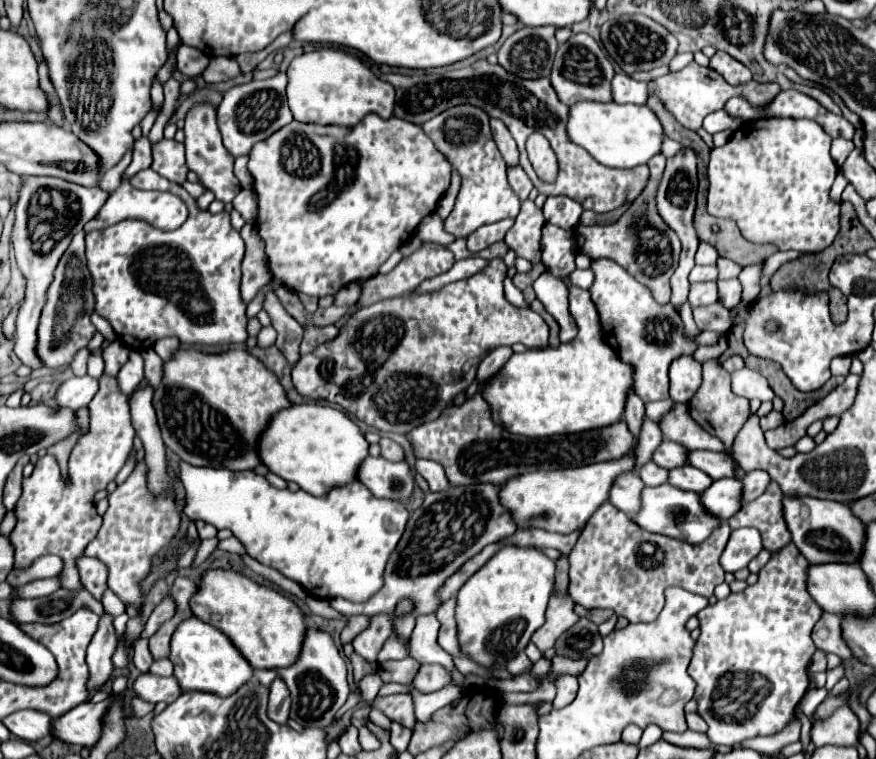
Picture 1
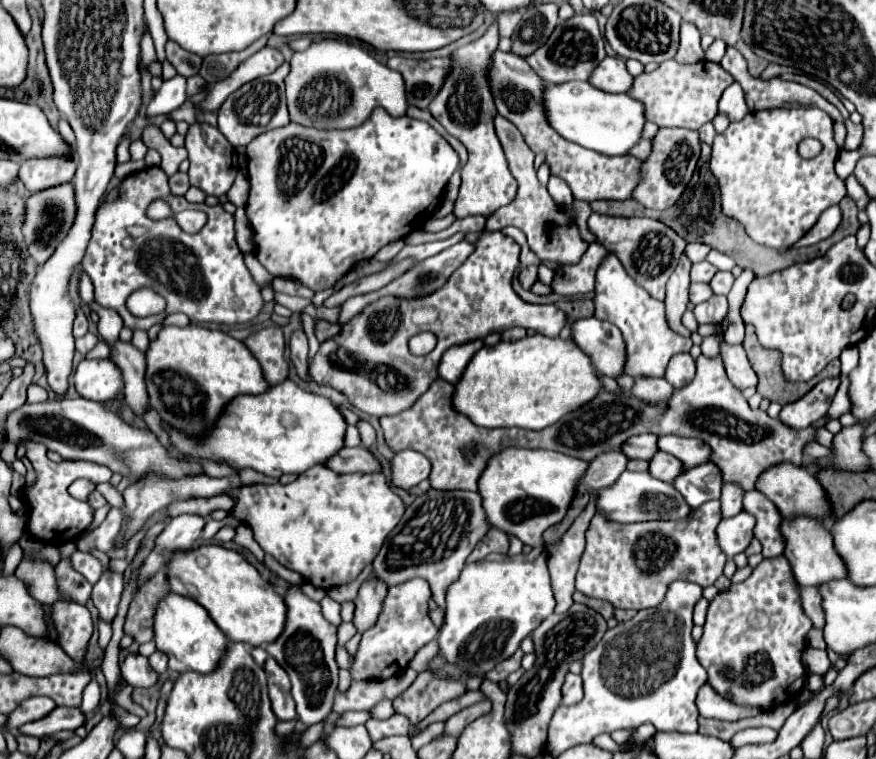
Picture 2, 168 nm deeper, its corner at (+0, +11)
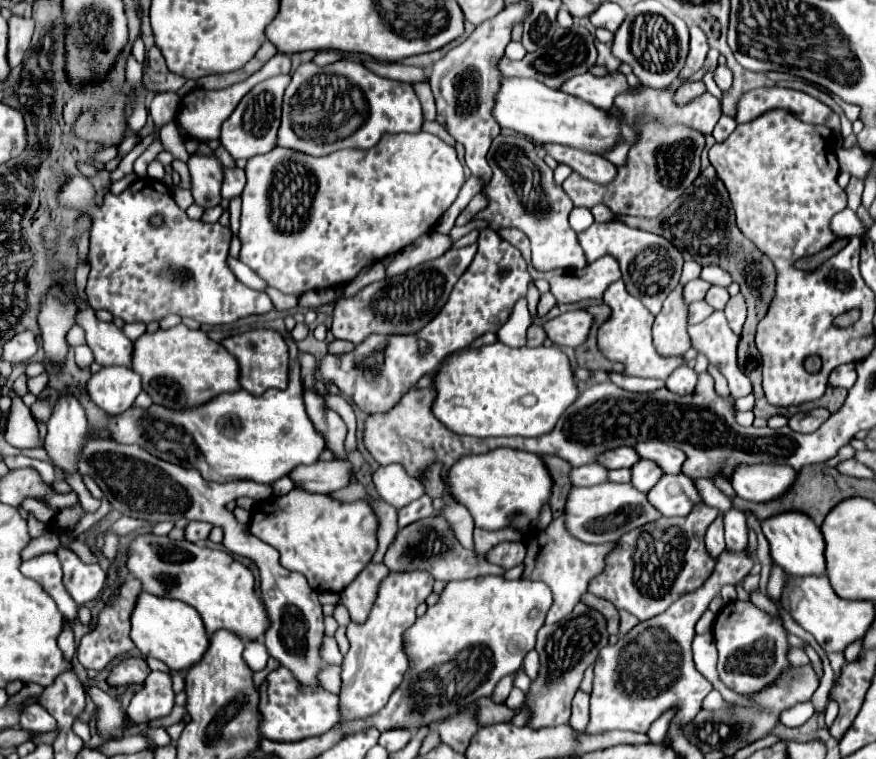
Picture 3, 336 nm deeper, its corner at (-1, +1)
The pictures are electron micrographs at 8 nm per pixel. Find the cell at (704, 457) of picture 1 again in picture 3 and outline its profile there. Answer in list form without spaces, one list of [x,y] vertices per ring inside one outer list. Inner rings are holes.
[[[643,441],[641,445],[633,445],[633,449],[637,449],[639,457],[655,461],[663,473],[681,473],[681,465],[685,461],[685,453],[681,449],[675,449],[663,441]]]

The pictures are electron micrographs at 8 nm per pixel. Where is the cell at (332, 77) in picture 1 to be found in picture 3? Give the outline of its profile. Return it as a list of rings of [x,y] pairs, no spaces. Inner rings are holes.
[[[339,61],[327,67],[303,63],[283,97],[277,147],[323,157],[339,149],[371,149],[387,133],[419,133],[423,111],[409,83],[375,75],[355,61]]]

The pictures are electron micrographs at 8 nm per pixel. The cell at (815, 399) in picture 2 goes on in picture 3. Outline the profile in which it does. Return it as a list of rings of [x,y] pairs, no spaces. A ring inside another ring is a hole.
[[[813,409],[807,415],[805,413],[797,413],[789,419],[789,427],[797,433],[813,433],[815,429],[821,427],[823,421],[827,421],[831,413],[827,409]]]

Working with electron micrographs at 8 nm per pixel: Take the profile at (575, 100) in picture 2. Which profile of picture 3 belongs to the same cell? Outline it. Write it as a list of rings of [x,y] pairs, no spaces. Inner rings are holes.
[[[501,79],[501,87],[495,93],[493,117],[501,125],[501,129],[511,129],[515,133],[531,135],[543,143],[559,143],[569,145],[587,153],[605,153],[619,139],[619,121],[609,117],[605,109],[597,109],[579,97],[571,97],[557,89],[549,89],[533,79]]]

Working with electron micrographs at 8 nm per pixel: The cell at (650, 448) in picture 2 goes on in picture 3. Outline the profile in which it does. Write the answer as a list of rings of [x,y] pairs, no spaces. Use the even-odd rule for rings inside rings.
[[[621,447],[621,449],[611,449],[609,453],[601,453],[601,457],[597,457],[599,465],[605,465],[607,469],[621,469],[621,467],[629,467],[633,463],[639,461],[639,455],[635,453],[633,447]]]

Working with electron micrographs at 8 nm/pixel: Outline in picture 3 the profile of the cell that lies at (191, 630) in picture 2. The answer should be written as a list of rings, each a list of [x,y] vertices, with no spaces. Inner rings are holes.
[[[141,593],[141,597],[137,597],[137,605],[131,613],[129,637],[133,639],[135,647],[143,653],[143,657],[161,659],[171,671],[189,669],[203,657],[209,647],[209,635],[193,607],[175,599],[155,597],[151,593]]]

